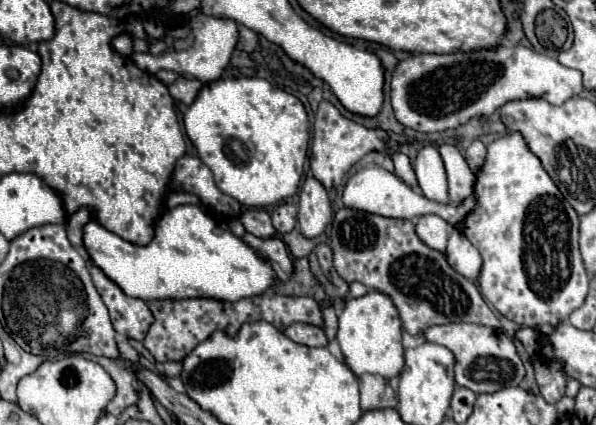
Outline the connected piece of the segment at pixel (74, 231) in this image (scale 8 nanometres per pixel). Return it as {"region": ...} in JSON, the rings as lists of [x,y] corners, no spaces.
{"region":[[[80,208],[76,214],[72,214],[68,220],[66,220],[66,232],[68,232],[68,240],[72,242],[72,246],[76,248],[84,248],[84,226],[88,224],[90,220],[90,212]]]}

